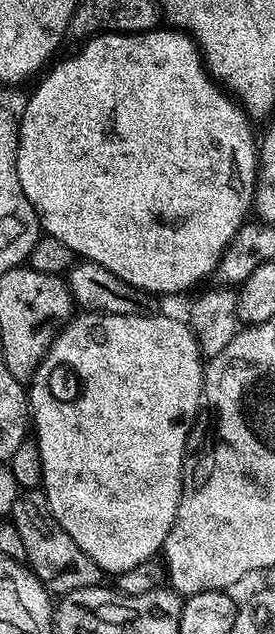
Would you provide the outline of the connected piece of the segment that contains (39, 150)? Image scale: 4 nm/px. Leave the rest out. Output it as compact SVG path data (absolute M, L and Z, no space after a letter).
M155 27L149 29L146 33L99 33L97 37L91 37L85 42L86 45L82 49L79 57L70 57L67 61L62 61L38 86L34 89L34 94L30 97L30 102L26 105L22 117L18 121L18 158L16 159L16 171L20 179L20 187L24 191L24 195L28 195L28 203L32 203L32 207L38 216L38 224L41 232L47 237L55 237L60 239L60 243L64 243L64 247L68 247L82 261L94 261L100 267L104 267L108 271L112 271L112 275L120 275L120 279L124 279L124 283L132 283L134 287L140 287L145 293L161 295L161 293L182 293L186 288L192 286L201 277L210 274L217 268L218 260L222 257L223 250L230 244L230 240L238 233L240 226L247 220L246 212L249 214L252 209L252 200L254 198L254 187L258 180L258 145L256 144L256 133L250 130L252 124L251 118L247 116L241 105L233 96L227 95L215 83L214 79L206 72L206 67L202 59L202 54L198 52L198 47L194 41L187 37L185 33L173 28Z

